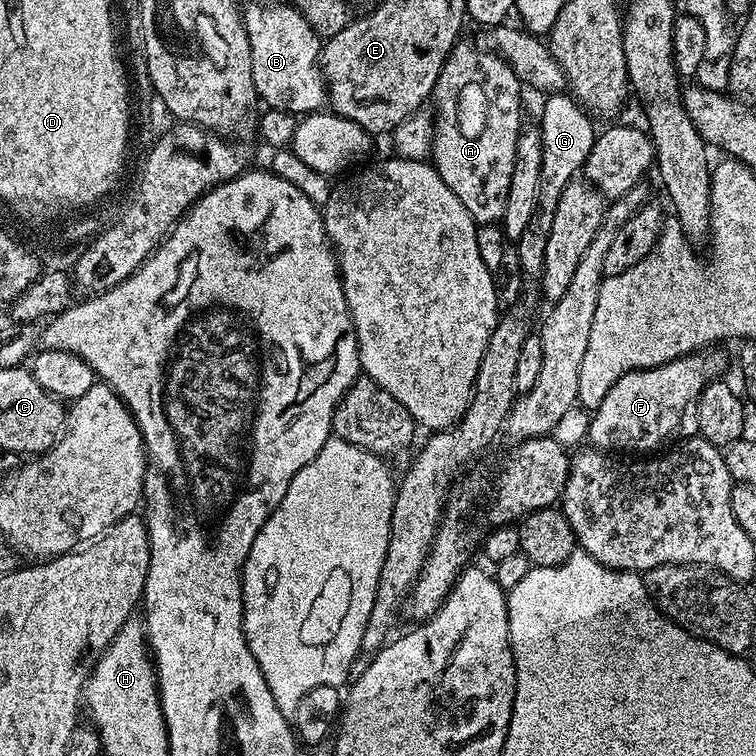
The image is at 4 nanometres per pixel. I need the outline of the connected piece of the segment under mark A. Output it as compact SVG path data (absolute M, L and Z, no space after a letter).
M466 38L453 46L432 90L430 104L434 109L434 119L430 163L442 178L442 182L446 182L450 190L454 190L454 198L458 198L462 206L466 206L477 225L499 225L506 214L506 198L510 194L510 178L514 174L518 138L522 127L520 91L520 79L501 56L487 47L479 48L478 45L471 44Z

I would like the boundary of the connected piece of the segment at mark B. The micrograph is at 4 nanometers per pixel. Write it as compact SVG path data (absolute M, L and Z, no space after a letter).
M288 4L243 5L256 94L270 108L293 114L318 112L326 104L326 85L320 72L322 37L306 22L299 8Z

